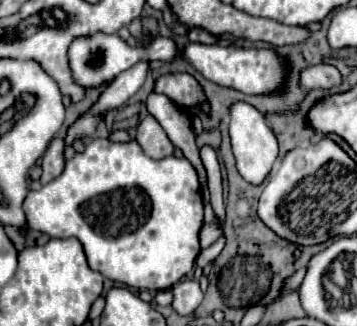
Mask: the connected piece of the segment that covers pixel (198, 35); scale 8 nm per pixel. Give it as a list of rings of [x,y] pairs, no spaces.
[[[199,27],[189,29],[187,37],[189,37],[189,41],[195,41],[195,43],[207,43],[207,45],[217,43],[217,37],[215,35],[211,35],[211,33],[207,33],[205,29],[199,29]]]

